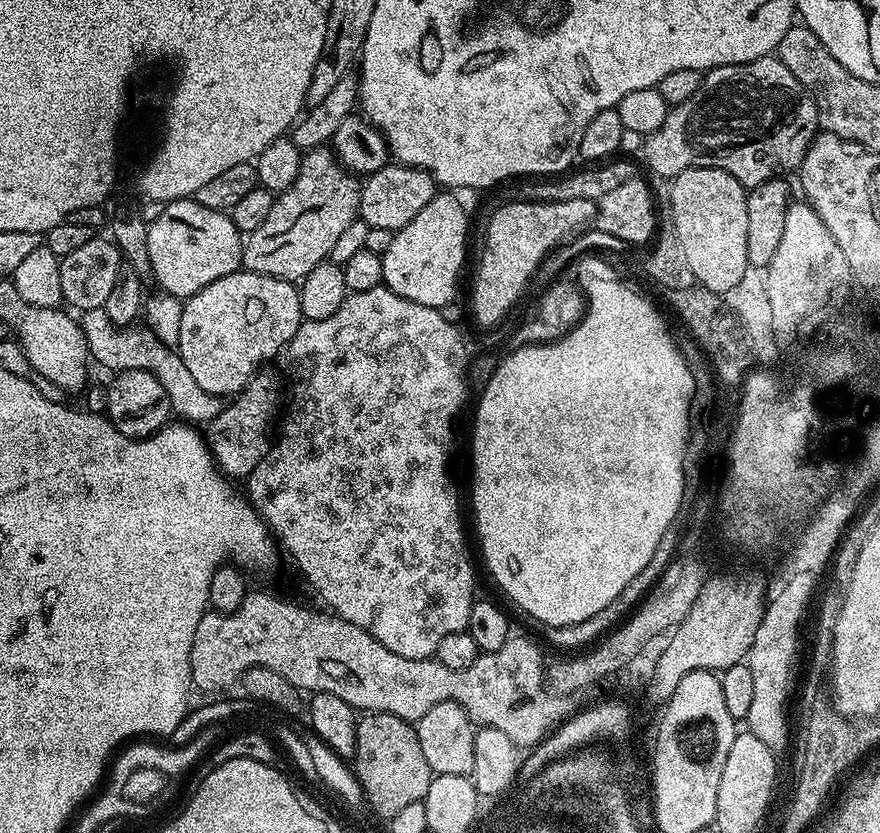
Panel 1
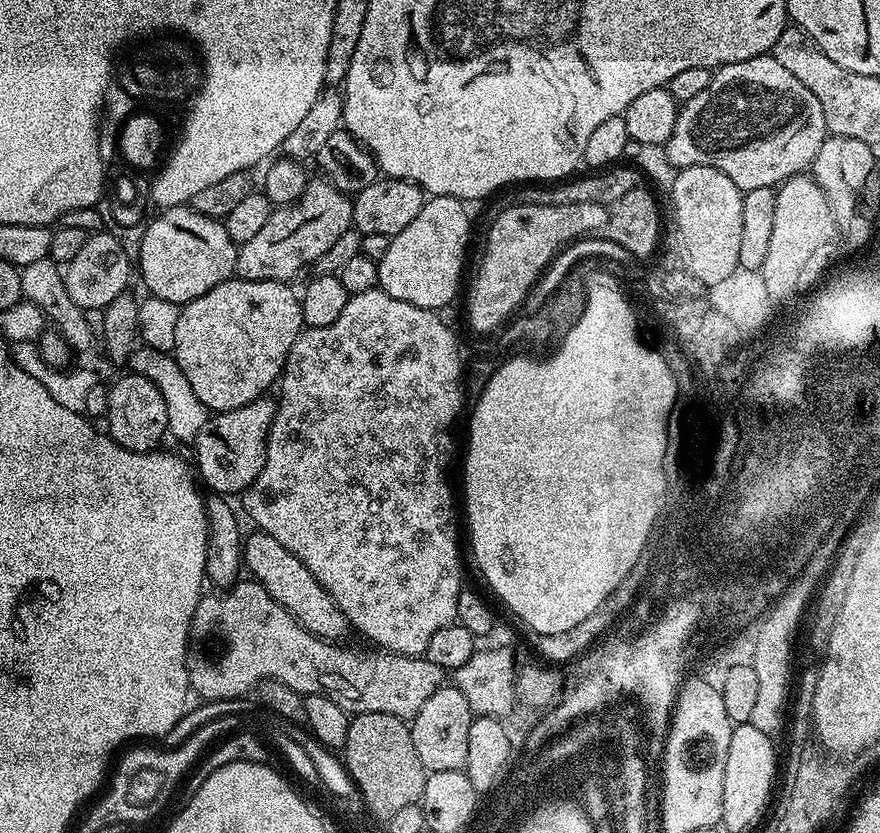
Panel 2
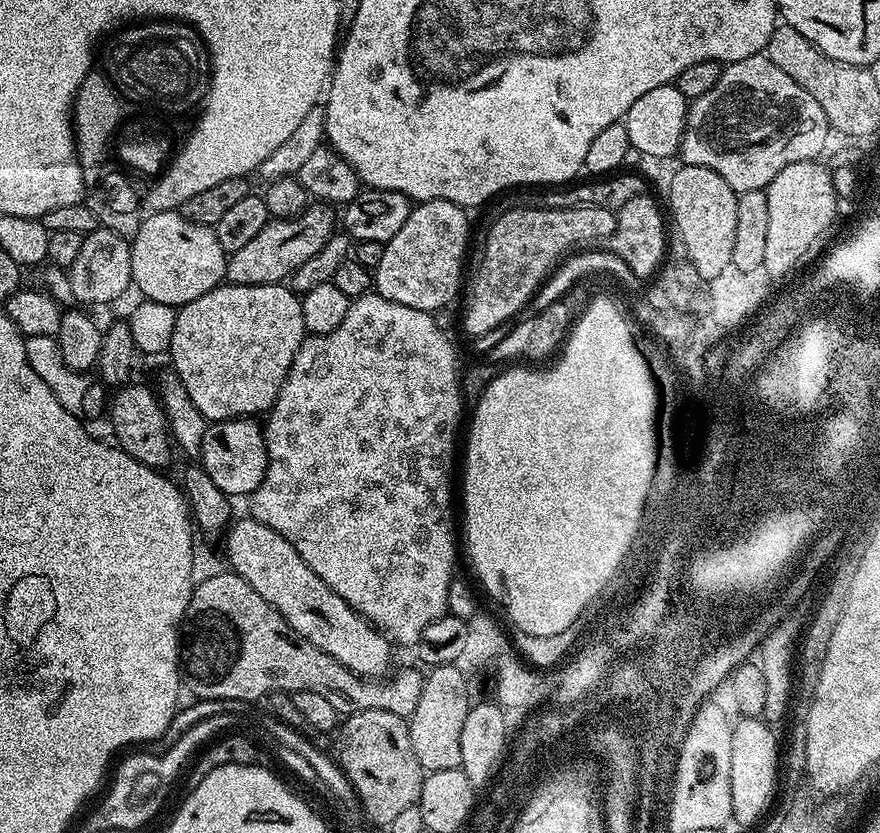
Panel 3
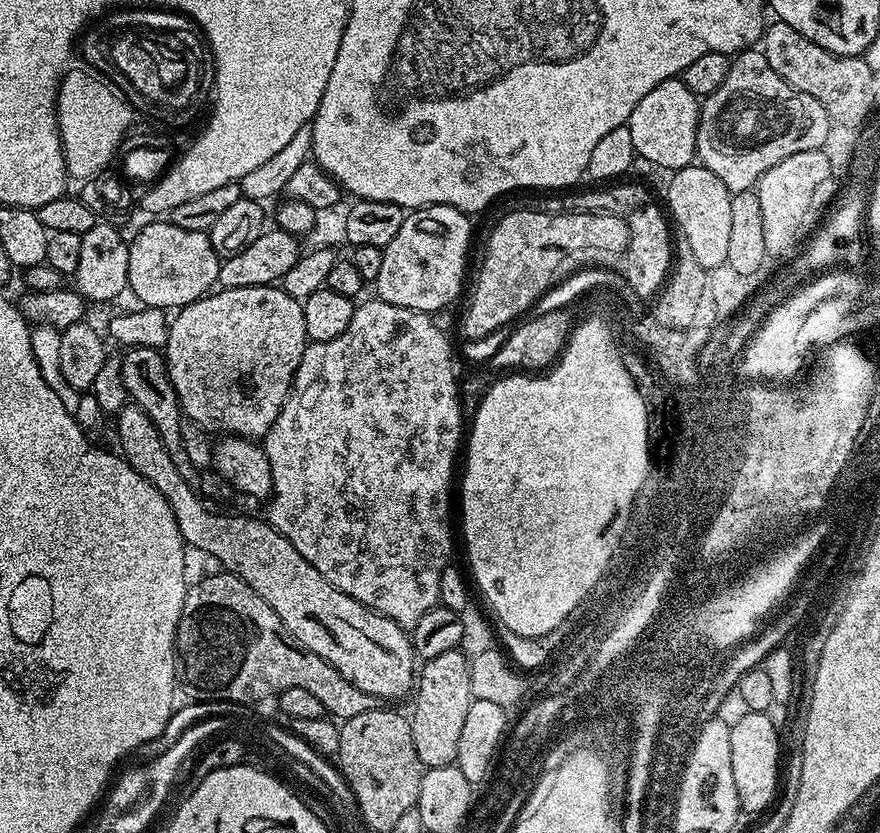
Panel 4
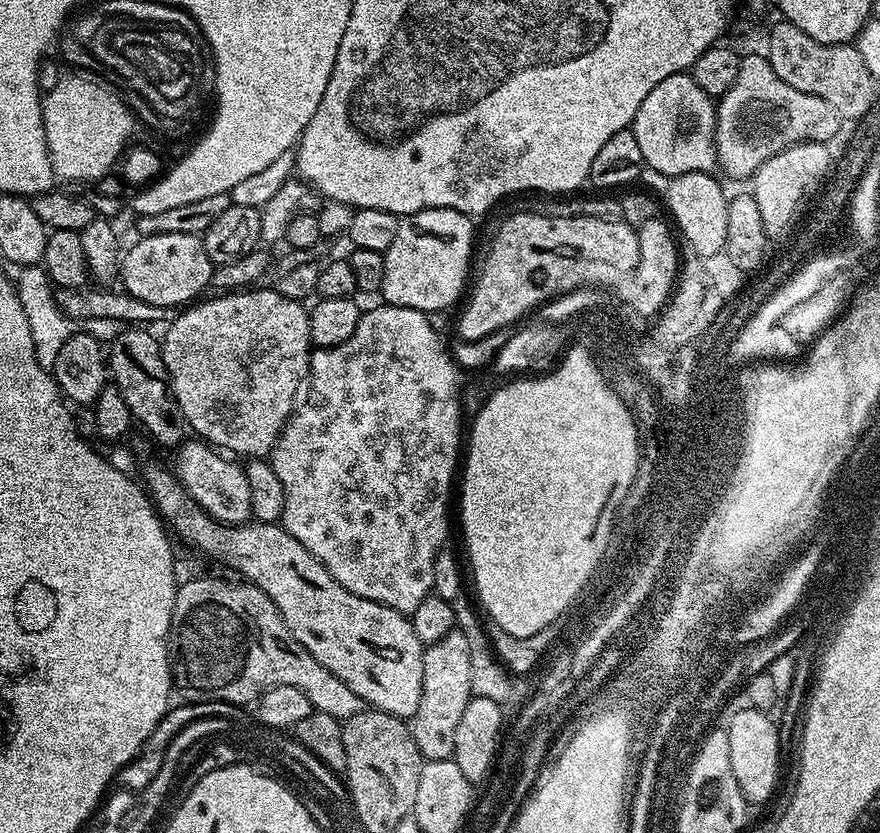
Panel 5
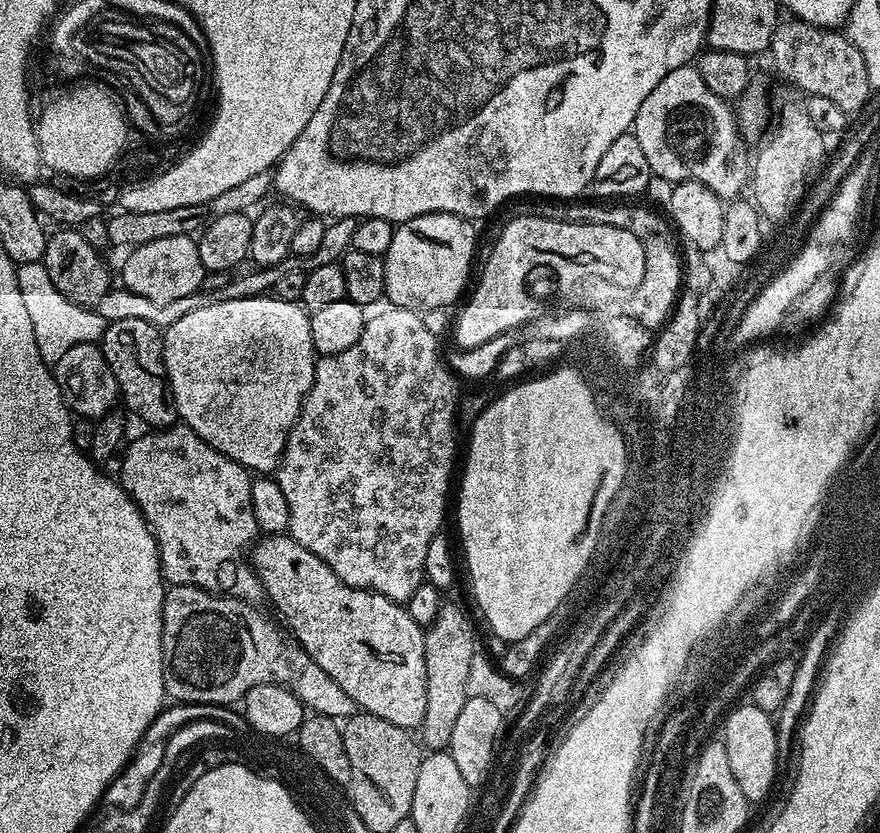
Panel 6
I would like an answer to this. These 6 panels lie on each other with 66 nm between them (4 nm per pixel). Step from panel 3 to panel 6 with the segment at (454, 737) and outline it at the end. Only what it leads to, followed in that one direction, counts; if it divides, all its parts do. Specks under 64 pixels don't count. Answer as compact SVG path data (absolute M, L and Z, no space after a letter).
M441 603L437 620L427 625L424 634L426 714L420 723L418 736L425 749L447 749L450 734L454 734L458 714L469 698L466 678L470 678L470 662L474 662L474 654L477 651L476 628L472 625L471 618L464 616L458 605Z

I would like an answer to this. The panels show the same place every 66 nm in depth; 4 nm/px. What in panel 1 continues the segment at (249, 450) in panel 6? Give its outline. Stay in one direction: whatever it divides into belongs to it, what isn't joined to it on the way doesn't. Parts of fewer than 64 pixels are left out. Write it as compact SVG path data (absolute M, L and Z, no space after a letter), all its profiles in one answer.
M241 270L210 282L183 301L177 349L206 394L232 398L267 360L287 349L300 323L300 290L293 281Z

